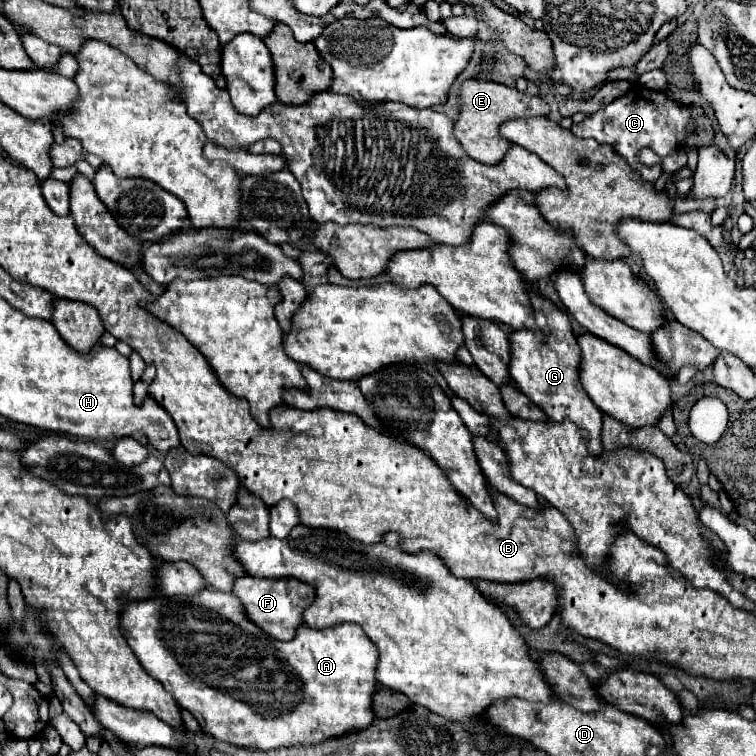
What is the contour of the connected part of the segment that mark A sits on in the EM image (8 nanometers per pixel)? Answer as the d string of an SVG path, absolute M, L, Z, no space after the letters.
M201 590L191 598L151 594L145 600L125 604L119 620L121 632L141 666L217 740L259 750L317 744L325 738L367 728L375 718L371 694L377 690L377 648L357 624L339 624L323 630L301 624L293 640L281 642L251 624L233 594L217 590Z

